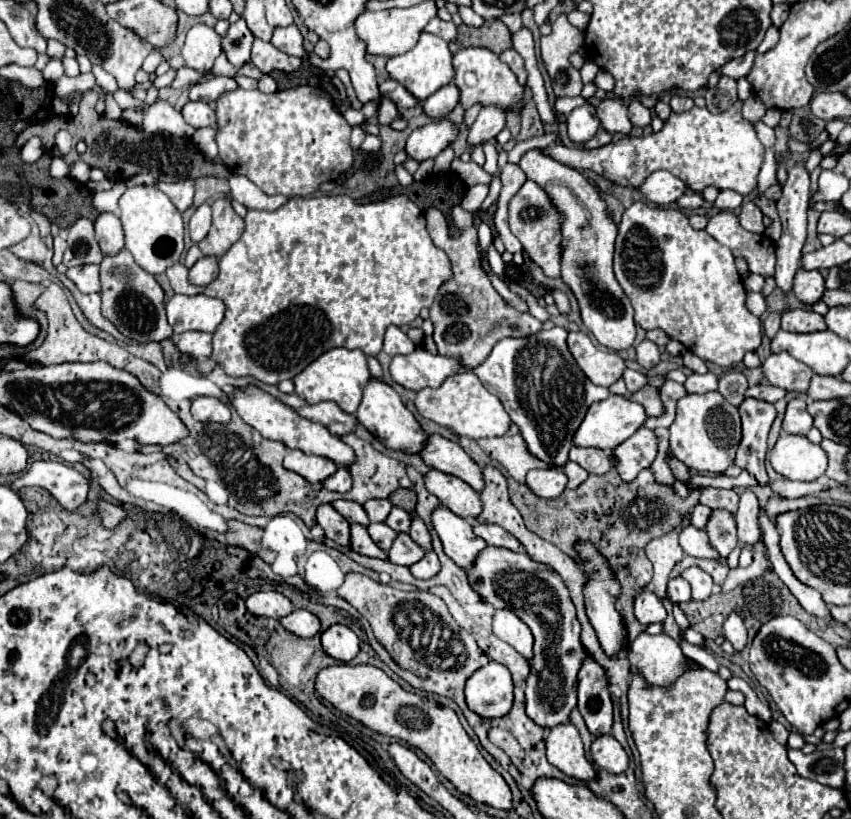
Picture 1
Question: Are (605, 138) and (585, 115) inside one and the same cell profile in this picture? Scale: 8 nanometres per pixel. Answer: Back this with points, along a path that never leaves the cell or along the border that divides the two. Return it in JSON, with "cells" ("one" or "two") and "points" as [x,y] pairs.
{"cells":"two","points":[[584,144],[588,142],[588,140],[591,140],[594,137],[594,134],[596,134],[596,132],[598,132],[598,130],[601,127]]}

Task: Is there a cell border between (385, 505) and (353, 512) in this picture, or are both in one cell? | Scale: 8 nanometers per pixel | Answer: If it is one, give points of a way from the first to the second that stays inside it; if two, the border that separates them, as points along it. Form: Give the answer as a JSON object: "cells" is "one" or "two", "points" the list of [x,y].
{"cells":"two","points":[[363,505],[364,510],[367,512],[368,518],[370,519],[371,523]]}

